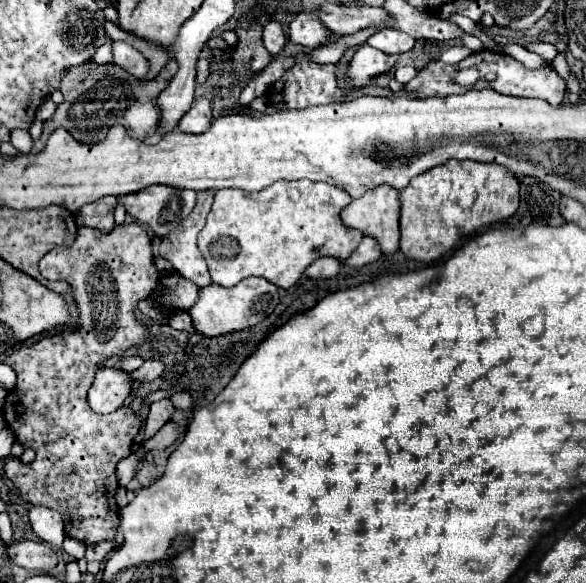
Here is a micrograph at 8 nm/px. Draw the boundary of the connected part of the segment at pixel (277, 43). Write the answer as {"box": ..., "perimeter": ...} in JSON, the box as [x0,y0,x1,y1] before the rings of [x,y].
{"box":[263,21,285,55],"perimeter":[[[269,21],[263,29],[263,45],[265,49],[271,53],[271,55],[277,55],[283,45],[285,45],[285,33],[283,33],[283,27],[277,23],[277,21]]]}

